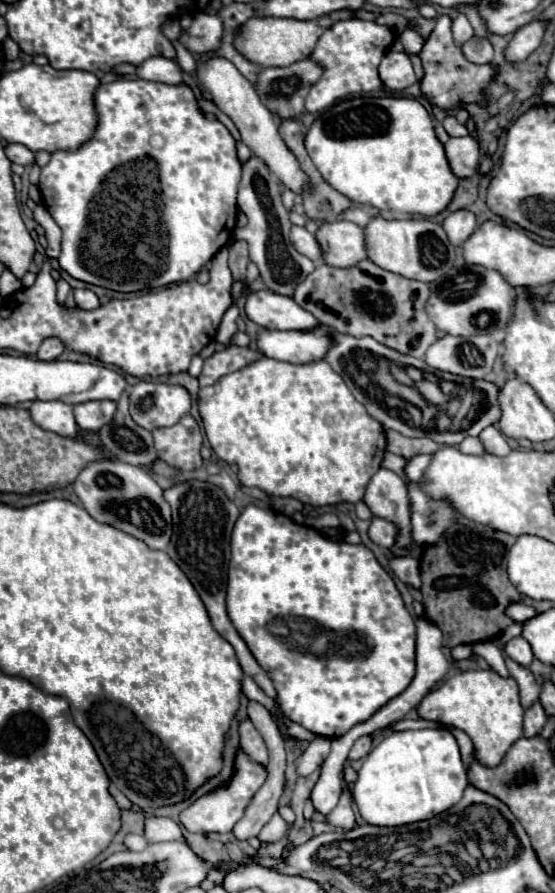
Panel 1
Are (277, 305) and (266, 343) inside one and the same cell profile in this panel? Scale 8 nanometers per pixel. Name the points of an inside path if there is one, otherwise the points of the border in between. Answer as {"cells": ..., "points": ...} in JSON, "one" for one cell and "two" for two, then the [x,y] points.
{"cells":"two","points":[[263,329],[280,331],[298,330],[301,332],[309,333],[311,330],[320,329],[322,325]]}

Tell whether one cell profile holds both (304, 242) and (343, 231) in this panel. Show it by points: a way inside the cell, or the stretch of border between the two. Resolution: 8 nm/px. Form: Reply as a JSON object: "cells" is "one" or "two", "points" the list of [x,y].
{"cells":"two","points":[[314,233],[314,237],[317,239],[318,245],[321,247],[322,256],[320,262]]}

